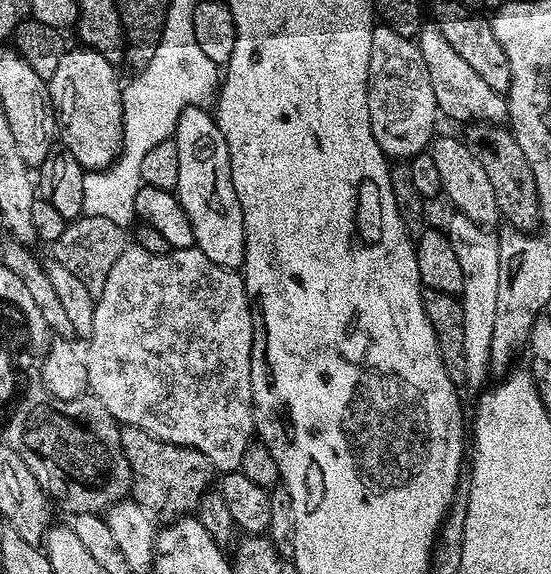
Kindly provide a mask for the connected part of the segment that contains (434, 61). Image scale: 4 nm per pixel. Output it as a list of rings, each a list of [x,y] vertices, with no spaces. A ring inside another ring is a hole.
[[[429,21],[422,26],[415,38],[415,42],[421,54],[424,64],[427,65],[428,76],[431,77],[432,88],[435,91],[435,101],[438,112],[449,119],[458,119],[461,125],[468,125],[474,121],[483,123],[504,124],[509,119],[509,100],[504,94],[491,85],[486,85],[479,78],[479,73],[451,49],[447,37],[443,37],[441,28],[436,22]]]

